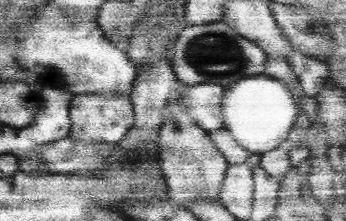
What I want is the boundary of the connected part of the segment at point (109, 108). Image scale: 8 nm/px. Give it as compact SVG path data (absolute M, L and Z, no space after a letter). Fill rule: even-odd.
M92 93L92 95L74 95L70 105L70 137L82 143L118 143L134 127L134 105L130 105L128 95L110 93Z

